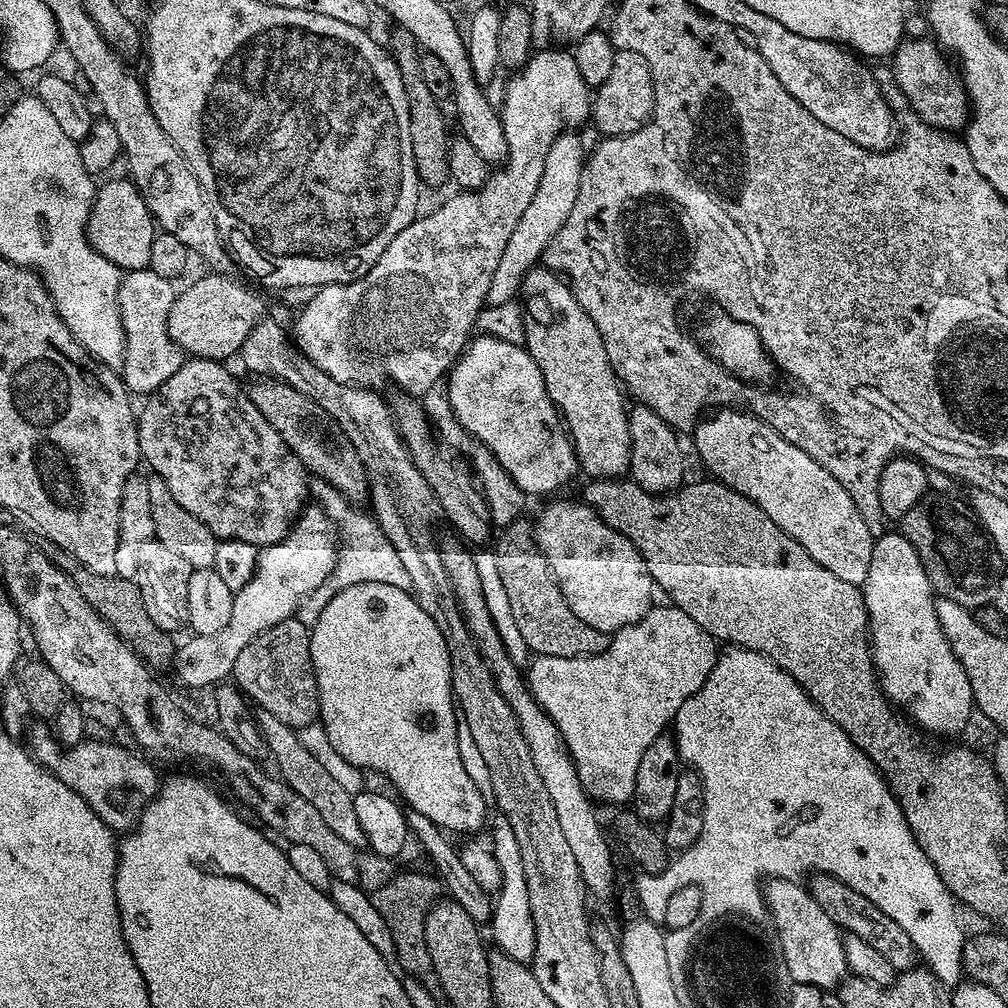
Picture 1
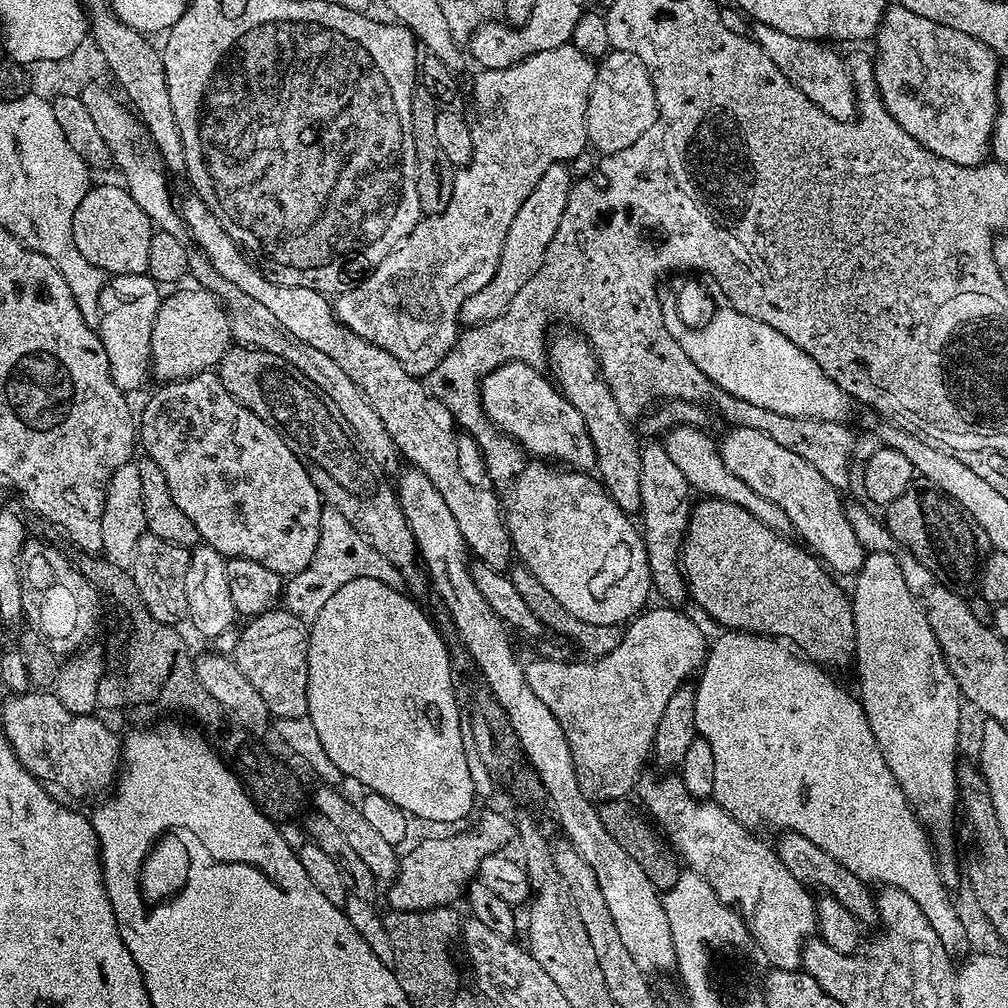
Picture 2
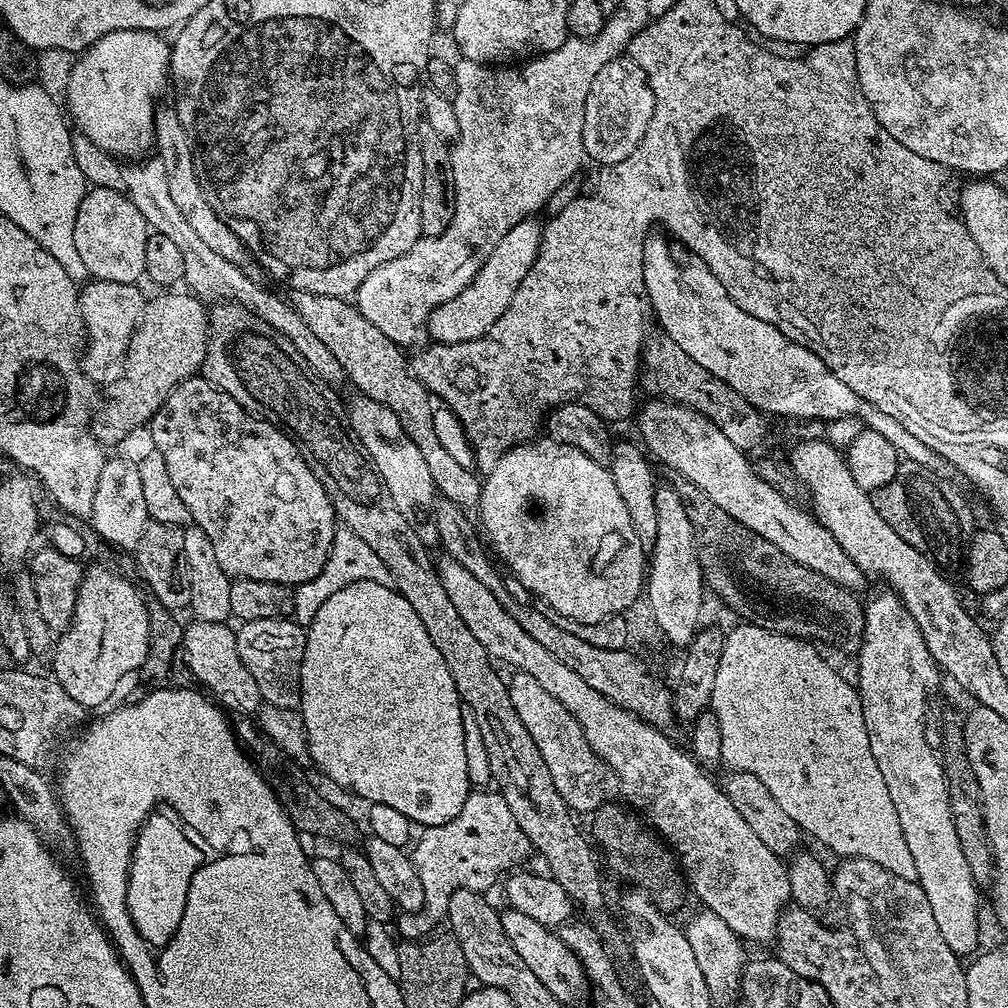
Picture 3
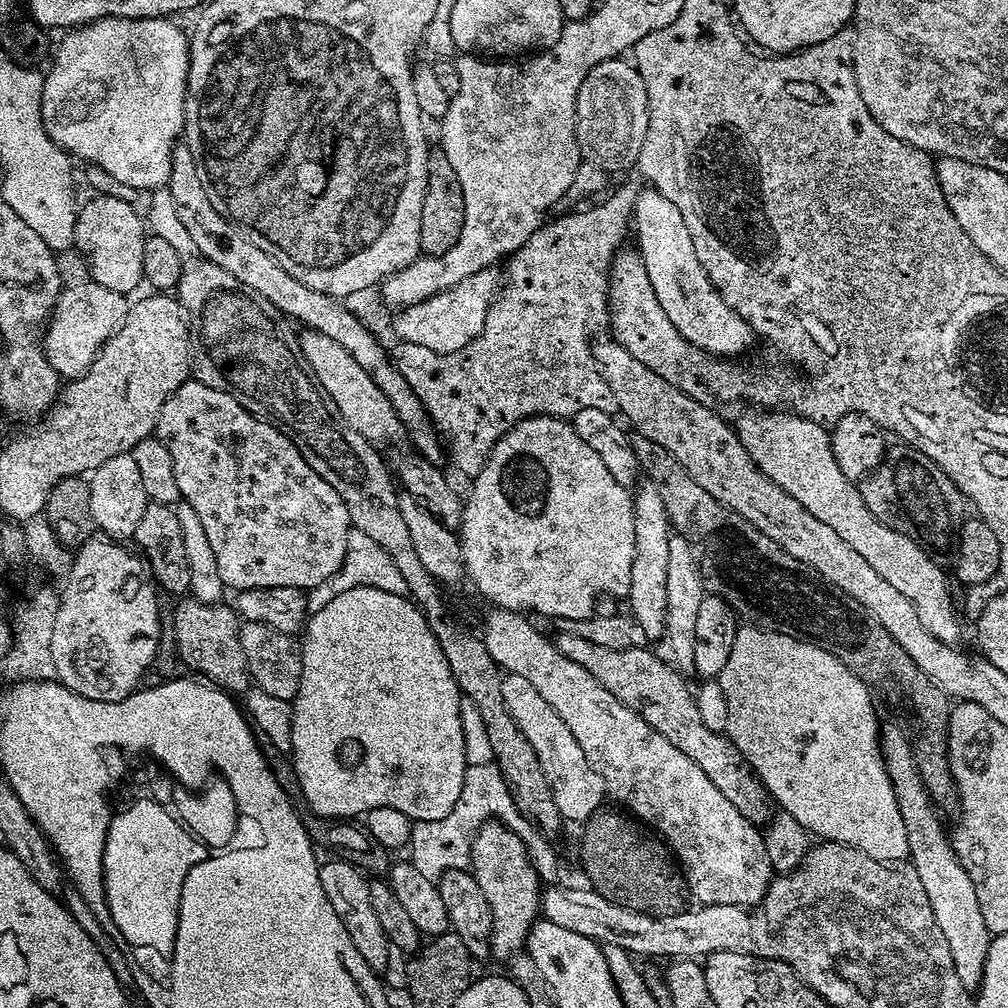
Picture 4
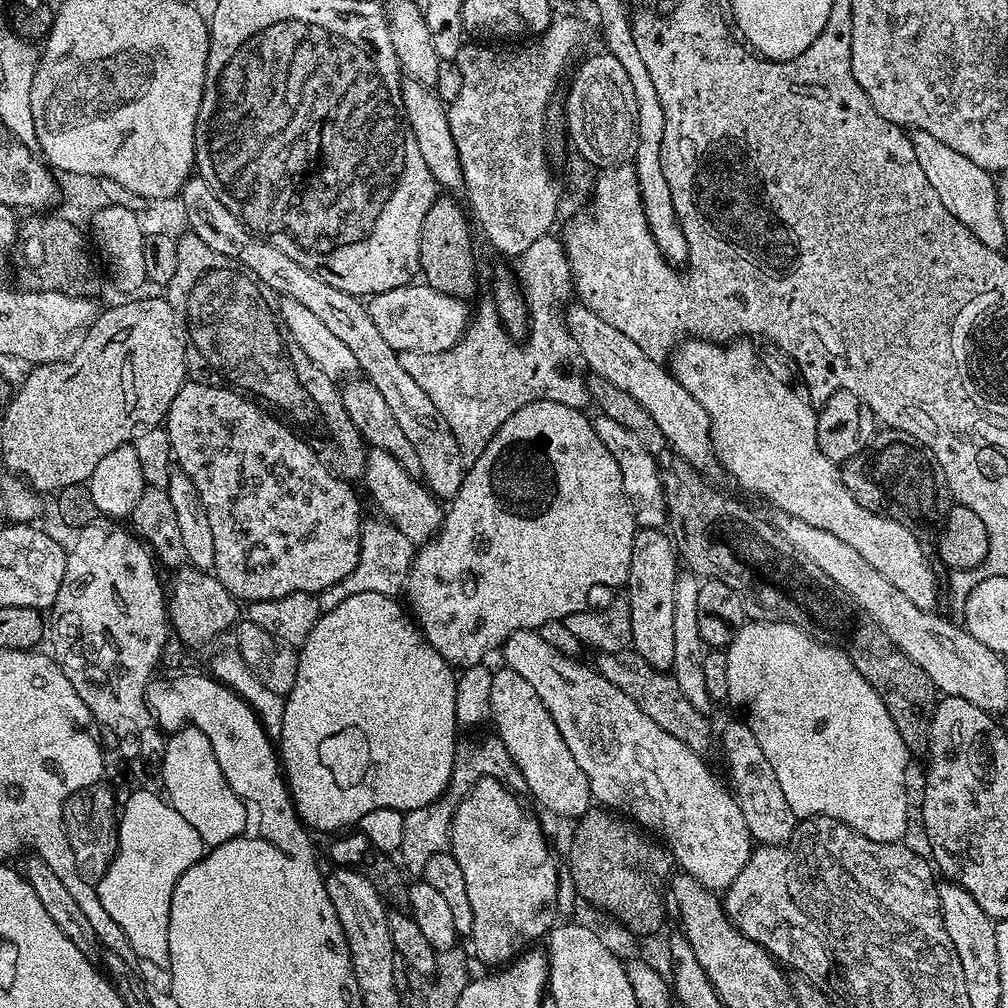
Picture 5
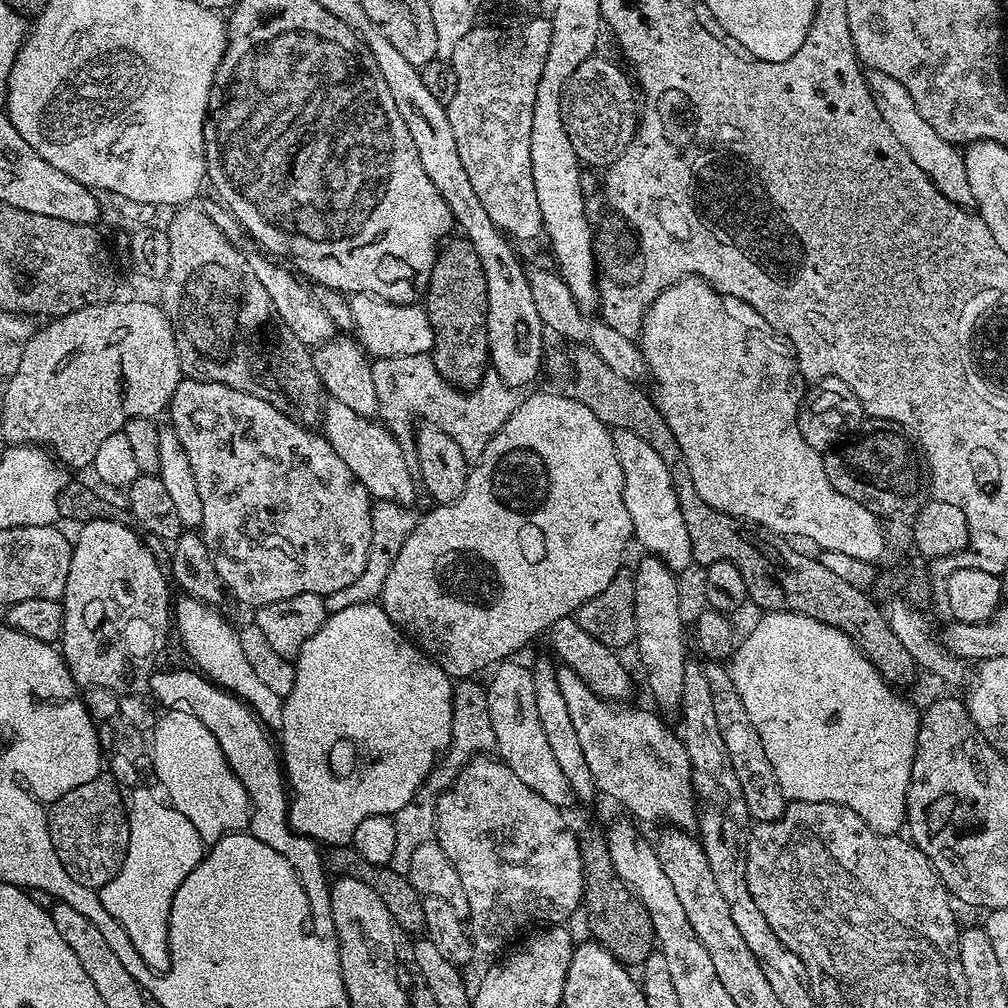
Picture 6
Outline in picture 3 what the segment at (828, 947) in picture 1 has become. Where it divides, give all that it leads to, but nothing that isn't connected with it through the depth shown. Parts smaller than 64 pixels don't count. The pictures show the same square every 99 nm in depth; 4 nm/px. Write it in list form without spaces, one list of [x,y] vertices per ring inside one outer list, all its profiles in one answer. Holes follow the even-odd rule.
[[[447,555],[441,560],[438,571],[442,590],[446,590],[446,595],[450,597],[454,610],[458,610],[462,622],[466,622],[466,627],[474,633],[474,638],[478,638],[478,642],[486,646],[493,661],[501,665],[509,664],[509,669],[530,674],[530,678],[534,678],[552,697],[558,698],[558,702],[562,702],[562,706],[566,706],[570,714],[574,714],[578,726],[582,726],[582,734],[586,734],[586,742],[590,742],[590,746],[614,770],[620,783],[619,795],[625,796],[623,799],[663,837],[678,857],[691,895],[696,895],[707,911],[722,918],[726,926],[742,941],[771,941],[776,935],[776,923],[780,921],[780,913],[789,907],[792,898],[788,870],[785,861],[776,856],[774,850],[768,849],[759,840],[758,834],[750,830],[746,818],[742,818],[742,814],[734,810],[734,802],[726,798],[723,787],[717,781],[715,784],[704,773],[707,771],[685,749],[684,753],[671,740],[671,735],[627,713],[613,700],[607,700],[598,690],[586,686],[585,680],[578,678],[574,670],[569,670],[563,662],[558,662],[558,658],[554,658],[550,650],[545,650],[535,638],[530,638],[530,634],[526,634],[526,630],[518,626],[515,615],[509,609],[508,612],[504,609],[505,601],[494,598],[494,594],[490,594],[490,590],[486,590],[486,586],[482,586],[482,582],[478,582],[478,578],[474,578],[474,574],[466,570],[466,566]]]

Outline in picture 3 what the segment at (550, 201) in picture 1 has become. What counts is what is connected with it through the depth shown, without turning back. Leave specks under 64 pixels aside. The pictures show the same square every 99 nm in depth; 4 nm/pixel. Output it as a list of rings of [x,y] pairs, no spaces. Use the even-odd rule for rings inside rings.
[[[529,218],[518,222],[494,246],[490,258],[478,270],[476,277],[462,290],[462,294],[454,294],[450,302],[442,302],[430,314],[428,319],[429,337],[437,344],[457,344],[458,342],[470,342],[474,338],[482,338],[506,314],[510,302],[514,302],[514,294],[518,294],[518,286],[530,274],[530,266],[534,266],[534,258],[540,249],[540,233],[542,231],[541,221],[536,218]]]

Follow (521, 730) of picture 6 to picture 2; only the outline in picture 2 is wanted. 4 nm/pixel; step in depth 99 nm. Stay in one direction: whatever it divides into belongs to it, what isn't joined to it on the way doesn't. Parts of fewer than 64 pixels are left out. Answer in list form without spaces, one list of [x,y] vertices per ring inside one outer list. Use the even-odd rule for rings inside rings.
[[[659,606],[660,608],[649,607],[640,613],[624,628],[624,637],[622,642],[618,642],[618,650],[610,650],[610,654],[599,658],[589,659],[589,664],[567,664],[564,660],[532,660],[524,664],[524,673],[526,682],[530,684],[530,690],[546,704],[550,714],[558,718],[562,730],[566,734],[566,742],[570,746],[570,758],[574,762],[574,770],[578,776],[578,786],[582,786],[582,794],[586,794],[593,802],[603,802],[606,800],[623,800],[629,795],[628,791],[637,787],[641,779],[640,770],[644,766],[644,758],[648,758],[652,751],[652,739],[658,730],[658,722],[662,718],[662,710],[670,703],[670,698],[674,698],[674,690],[685,687],[687,676],[695,677],[700,669],[704,667],[704,658],[706,655],[706,640],[700,633],[700,628],[687,616],[672,606]]]

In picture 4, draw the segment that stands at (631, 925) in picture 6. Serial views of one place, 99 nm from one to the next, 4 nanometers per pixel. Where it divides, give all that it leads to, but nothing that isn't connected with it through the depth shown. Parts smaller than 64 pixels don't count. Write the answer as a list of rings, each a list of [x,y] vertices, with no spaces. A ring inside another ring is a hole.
[[[601,810],[583,821],[580,864],[588,875],[587,883],[607,900],[654,918],[670,918],[685,911],[686,881],[668,845],[643,823],[620,812]]]

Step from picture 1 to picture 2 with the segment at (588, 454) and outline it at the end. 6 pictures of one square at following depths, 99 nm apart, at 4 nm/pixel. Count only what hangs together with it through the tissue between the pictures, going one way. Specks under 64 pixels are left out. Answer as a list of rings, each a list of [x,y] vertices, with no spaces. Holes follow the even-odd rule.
[[[576,330],[560,332],[551,337],[546,348],[546,364],[552,367],[551,379],[564,397],[575,406],[578,414],[586,422],[586,430],[594,442],[598,479],[604,488],[618,502],[618,506],[629,514],[640,512],[642,502],[642,447],[641,437],[637,435],[633,421],[622,416],[614,394],[600,371],[600,361],[588,339]]]

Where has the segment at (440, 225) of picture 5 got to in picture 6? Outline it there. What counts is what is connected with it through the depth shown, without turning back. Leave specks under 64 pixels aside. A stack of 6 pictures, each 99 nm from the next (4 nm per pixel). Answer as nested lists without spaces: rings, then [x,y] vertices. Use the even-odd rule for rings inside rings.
[[[466,238],[452,239],[445,239],[441,243],[426,293],[426,311],[430,318],[430,326],[434,330],[430,355],[433,368],[438,370],[438,374],[442,374],[447,384],[471,390],[484,379],[490,364],[486,334],[486,274],[482,270],[478,254],[472,249],[471,242]]]

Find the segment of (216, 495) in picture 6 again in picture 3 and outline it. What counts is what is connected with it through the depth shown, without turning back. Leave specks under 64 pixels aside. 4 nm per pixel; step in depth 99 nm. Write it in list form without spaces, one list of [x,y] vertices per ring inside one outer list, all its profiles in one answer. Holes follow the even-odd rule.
[[[200,374],[191,376],[189,380],[183,380],[171,392],[166,398],[166,402],[162,402],[162,406],[153,414],[150,421],[151,428],[151,447],[158,454],[162,454],[162,459],[166,462],[170,473],[170,479],[174,481],[174,486],[182,498],[182,502],[186,502],[186,510],[190,510],[191,523],[197,528],[206,530],[206,534],[214,546],[214,558],[218,558],[218,563],[222,565],[222,570],[226,570],[229,578],[274,582],[275,584],[287,584],[289,586],[305,584],[310,582],[310,578],[318,578],[322,566],[326,566],[326,558],[330,554],[330,546],[334,542],[338,517],[322,482],[318,482],[318,478],[314,478],[314,470],[310,470],[310,466],[306,466],[306,462],[296,453],[296,444],[291,438],[282,434],[282,430],[278,430],[270,422],[266,422],[259,416],[254,416],[251,412],[246,411],[242,405],[234,402],[234,398],[230,398],[230,394],[218,390]]]

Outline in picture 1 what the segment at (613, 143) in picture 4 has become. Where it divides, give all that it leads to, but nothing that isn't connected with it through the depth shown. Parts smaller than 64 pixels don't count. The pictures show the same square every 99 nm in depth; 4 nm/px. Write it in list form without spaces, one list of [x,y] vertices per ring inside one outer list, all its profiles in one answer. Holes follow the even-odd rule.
[[[620,50],[614,58],[610,76],[606,78],[606,82],[602,82],[600,88],[595,89],[590,120],[591,123],[596,123],[601,137],[628,136],[648,123],[653,103],[652,75],[646,58],[642,58],[642,54]]]

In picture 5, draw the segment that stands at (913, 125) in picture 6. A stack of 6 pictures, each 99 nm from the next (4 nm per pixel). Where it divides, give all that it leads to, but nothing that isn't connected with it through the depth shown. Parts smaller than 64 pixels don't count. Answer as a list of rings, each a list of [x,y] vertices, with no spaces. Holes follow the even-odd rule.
[[[913,131],[911,137],[918,166],[922,166],[922,171],[925,172],[934,194],[938,194],[942,206],[946,206],[946,210],[950,210],[950,214],[954,214],[954,218],[958,218],[958,222],[962,222],[962,226],[966,226],[966,230],[970,230],[970,234],[974,234],[974,238],[982,242],[982,246],[1003,249],[1006,234],[1002,230],[1002,218],[998,214],[993,173],[982,170],[982,166],[970,162],[970,158],[958,154],[951,146],[938,142],[934,134]]]

